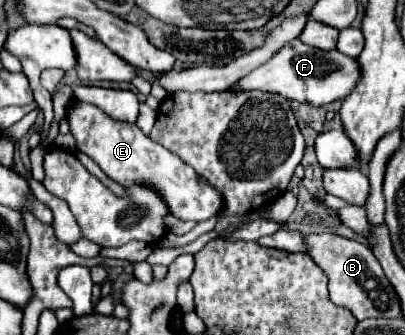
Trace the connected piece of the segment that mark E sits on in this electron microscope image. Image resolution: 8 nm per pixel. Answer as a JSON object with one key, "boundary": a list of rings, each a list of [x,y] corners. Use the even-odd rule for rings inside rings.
{"boundary":[[[79,101],[67,111],[67,121],[71,125],[71,135],[77,141],[77,149],[89,155],[109,179],[123,187],[139,185],[157,191],[173,217],[183,221],[203,221],[221,211],[221,195],[205,179],[195,175],[187,163],[177,159],[177,155],[167,151],[163,145],[153,143],[137,125],[113,121],[101,109]]]}

